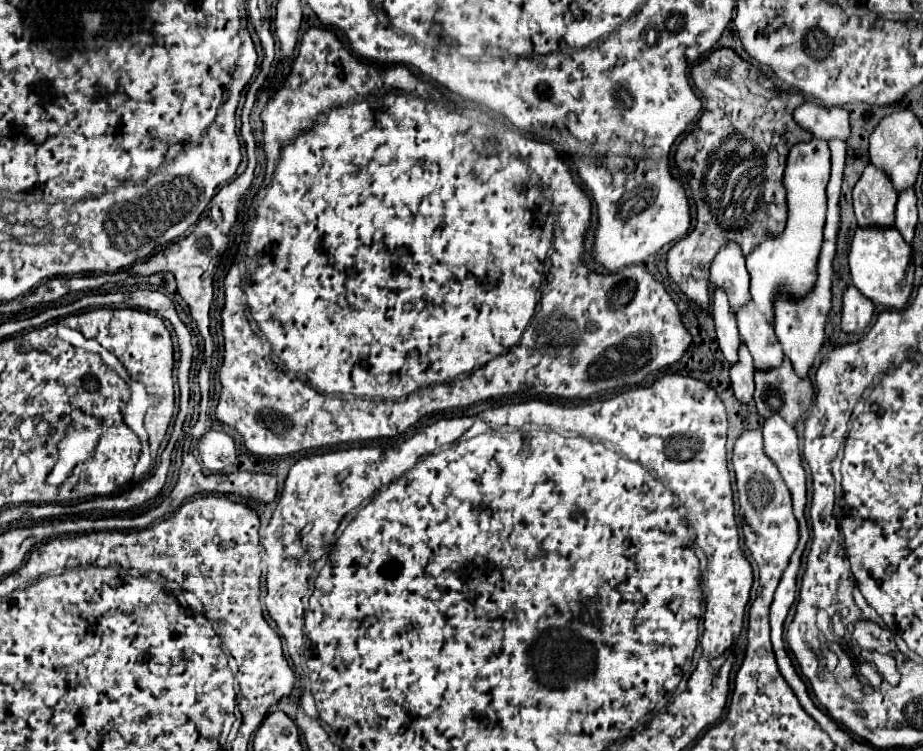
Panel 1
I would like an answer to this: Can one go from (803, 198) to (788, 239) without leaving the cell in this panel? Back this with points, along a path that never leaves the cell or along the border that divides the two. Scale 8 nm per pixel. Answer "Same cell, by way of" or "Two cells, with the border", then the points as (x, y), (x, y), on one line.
Same cell, by way of (799, 219)

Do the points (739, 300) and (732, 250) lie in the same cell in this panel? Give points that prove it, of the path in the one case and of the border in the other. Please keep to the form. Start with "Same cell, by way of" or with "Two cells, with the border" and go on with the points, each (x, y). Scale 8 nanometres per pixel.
Same cell, by way of (732, 274)

